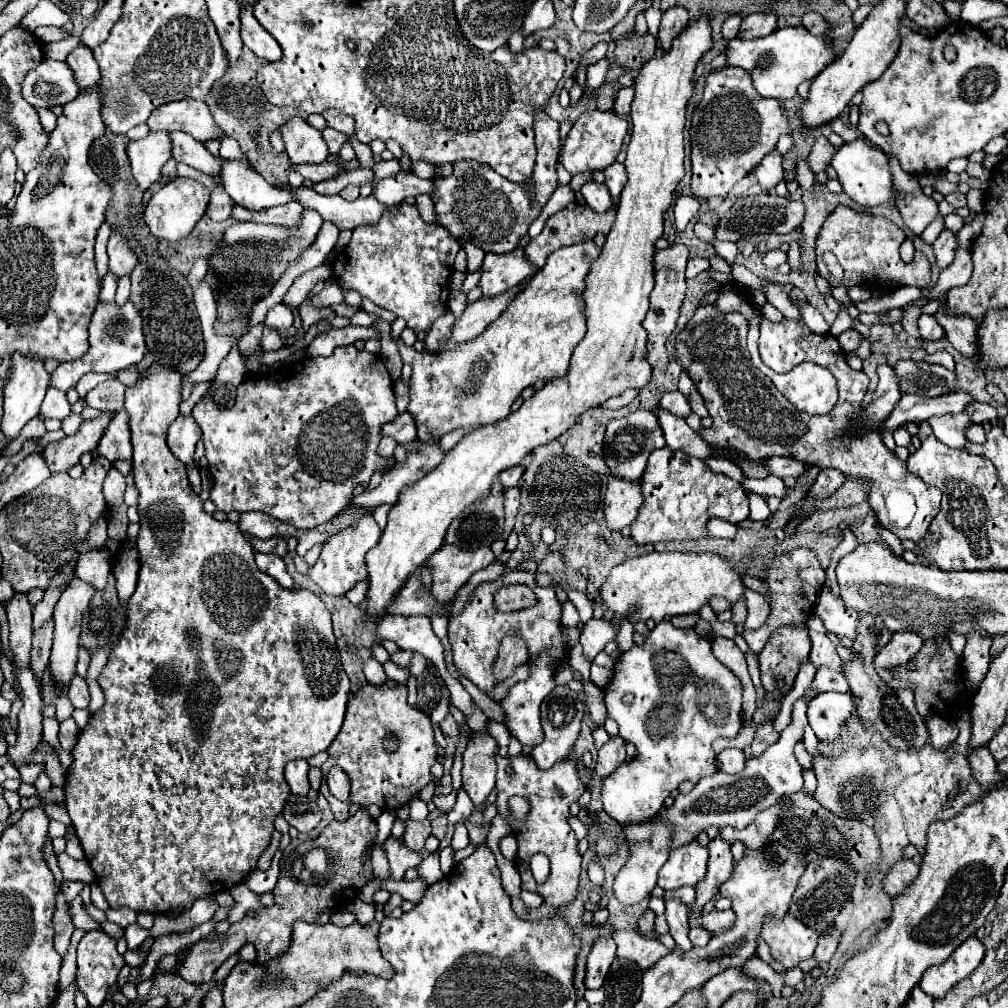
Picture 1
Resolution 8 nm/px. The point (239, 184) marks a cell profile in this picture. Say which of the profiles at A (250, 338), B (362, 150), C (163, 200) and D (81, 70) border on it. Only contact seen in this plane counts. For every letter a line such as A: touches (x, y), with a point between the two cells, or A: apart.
A: apart
B: apart
C: apart
D: apart

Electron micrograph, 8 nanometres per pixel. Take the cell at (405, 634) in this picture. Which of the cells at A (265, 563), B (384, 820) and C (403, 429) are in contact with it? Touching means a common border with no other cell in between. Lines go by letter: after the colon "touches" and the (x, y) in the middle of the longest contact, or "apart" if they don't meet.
A: apart
B: apart
C: apart

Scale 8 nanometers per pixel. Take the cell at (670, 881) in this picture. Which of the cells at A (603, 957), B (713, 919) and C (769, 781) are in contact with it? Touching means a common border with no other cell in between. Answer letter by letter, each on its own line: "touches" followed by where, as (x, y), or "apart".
A: apart
B: apart
C: touches (683, 845)

